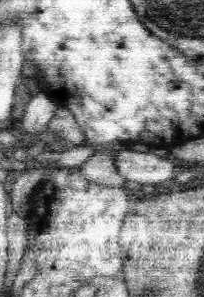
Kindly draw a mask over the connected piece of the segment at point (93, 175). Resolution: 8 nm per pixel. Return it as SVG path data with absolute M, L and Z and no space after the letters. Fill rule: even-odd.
M102 150L96 152L76 170L88 184L98 184L106 187L124 187L126 178L118 174L111 157L116 151Z

